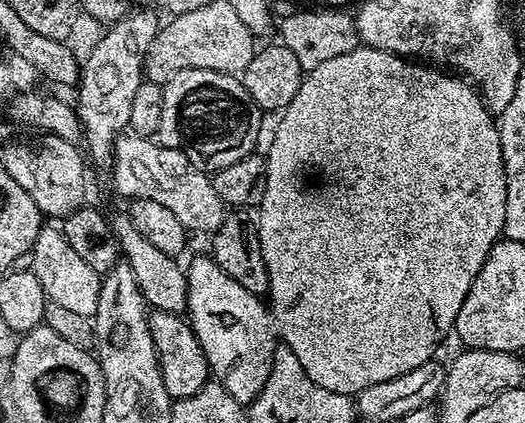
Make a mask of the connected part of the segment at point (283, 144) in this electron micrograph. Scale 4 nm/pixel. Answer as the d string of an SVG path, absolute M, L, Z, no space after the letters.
M358 45L354 51L331 57L302 78L299 93L280 112L277 132L269 143L267 162L267 185L263 201L256 208L255 226L263 261L269 274L267 300L262 296L247 293L239 281L231 281L223 269L212 258L193 259L185 272L187 285L187 322L195 333L199 345L209 362L212 378L219 384L228 398L248 405L257 398L269 376L273 355L280 342L297 354L299 361L308 366L311 381L331 389L331 393L357 396L371 385L391 381L419 365L430 362L437 346L456 328L459 309L475 281L487 253L491 253L494 243L502 238L507 217L507 177L503 165L501 132L481 97L480 91L472 83L445 69L426 65L421 61L410 61L400 55L392 55L383 49Z

